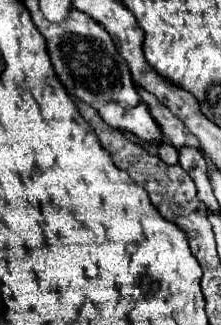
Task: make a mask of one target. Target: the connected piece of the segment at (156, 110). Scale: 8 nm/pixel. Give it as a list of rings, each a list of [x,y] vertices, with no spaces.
[[[135,86],[135,88],[139,92],[139,96],[141,96],[141,100],[149,106],[149,112],[151,112],[153,120],[159,124],[165,140],[171,140],[171,144],[175,144],[177,150],[181,146],[195,146],[195,148],[199,148],[199,140],[187,130],[187,126],[173,112],[169,112],[153,94],[149,94],[141,86]]]

